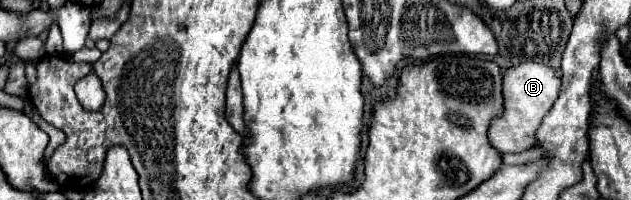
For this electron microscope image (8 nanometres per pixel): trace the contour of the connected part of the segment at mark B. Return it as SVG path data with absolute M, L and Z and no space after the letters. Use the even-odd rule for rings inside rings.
M519 64L517 68L509 68L503 74L503 100L505 108L497 120L493 120L489 128L489 144L499 154L507 152L523 152L533 148L535 144L535 132L543 120L543 116L551 110L553 102L557 100L561 80L557 72L545 64Z

